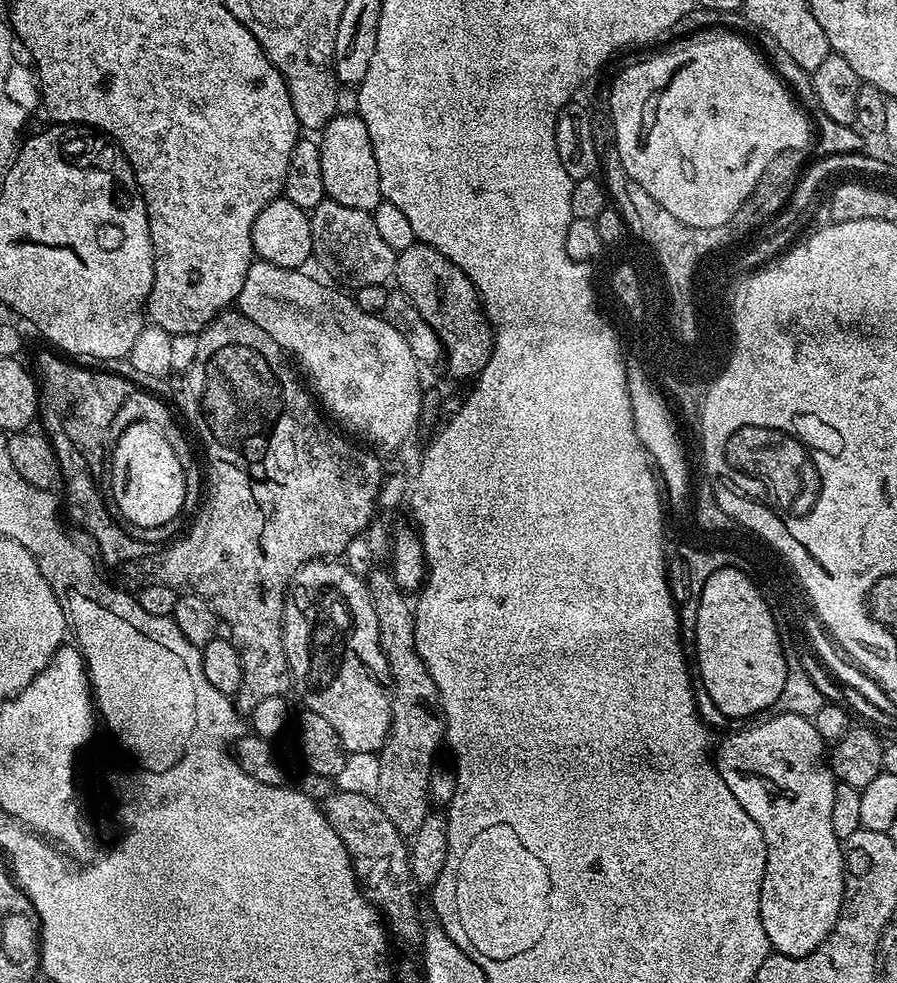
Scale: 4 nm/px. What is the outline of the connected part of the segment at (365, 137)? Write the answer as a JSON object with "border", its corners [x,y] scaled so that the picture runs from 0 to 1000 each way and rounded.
{"border":[[[376,116],[359,131],[356,139],[359,157],[359,189],[365,202],[394,214],[414,217],[425,205],[421,165],[417,161],[415,141],[408,132],[408,124],[400,116],[382,118]]]}

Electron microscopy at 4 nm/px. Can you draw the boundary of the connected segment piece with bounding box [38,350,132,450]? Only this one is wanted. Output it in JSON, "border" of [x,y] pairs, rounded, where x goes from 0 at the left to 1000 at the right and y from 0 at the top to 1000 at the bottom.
{"border":[[[52,357],[42,362],[42,372],[46,378],[43,381],[48,391],[45,399],[49,417],[58,423],[62,421],[70,423],[69,434],[80,449],[85,451],[90,449],[85,439],[91,437],[95,455],[100,458],[101,456],[109,457],[114,452],[114,447],[118,448],[122,445],[124,429],[147,398],[147,391],[127,378],[100,377],[82,371],[86,369],[59,357]]]}

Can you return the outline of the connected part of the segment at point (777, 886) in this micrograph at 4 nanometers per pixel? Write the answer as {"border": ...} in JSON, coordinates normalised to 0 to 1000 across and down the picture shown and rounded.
{"border":[[[885,725],[861,726],[852,731],[835,736],[838,737],[835,741],[829,741],[826,745],[809,750],[804,757],[802,754],[800,768],[797,770],[798,782],[803,785],[805,796],[809,796],[809,800],[814,800],[814,808],[818,808],[818,812],[823,812],[823,816],[827,816],[827,824],[832,824],[832,828],[836,828],[836,832],[841,832],[841,836],[845,836],[845,844],[849,844],[849,852],[854,857],[856,872],[854,873],[854,889],[847,906],[847,929],[849,930],[849,942],[854,946],[857,961],[872,973],[901,973],[926,952],[928,943],[932,941],[932,935],[936,933],[936,925],[941,923],[939,856],[930,848],[930,840],[925,840],[925,824],[930,821],[930,804],[934,795],[929,789],[924,774],[921,772],[919,752],[912,747],[912,743],[907,743],[904,731],[887,728]]]}

